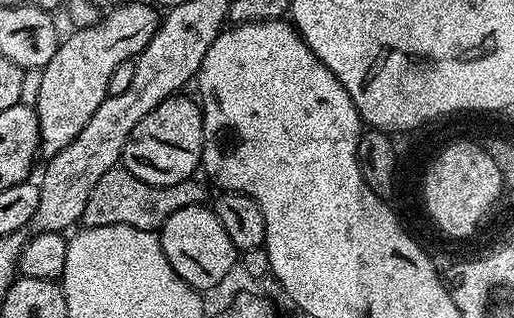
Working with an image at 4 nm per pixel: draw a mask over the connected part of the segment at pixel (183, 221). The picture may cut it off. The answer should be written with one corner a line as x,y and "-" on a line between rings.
205,204
183,206
183,210
175,210
171,218
159,229
163,254
167,254
167,262
179,274
183,282
192,288
206,290
217,288
229,276
233,264
238,263
239,252
234,248
231,238
227,238
227,230
223,230
219,218
215,218
212,207

